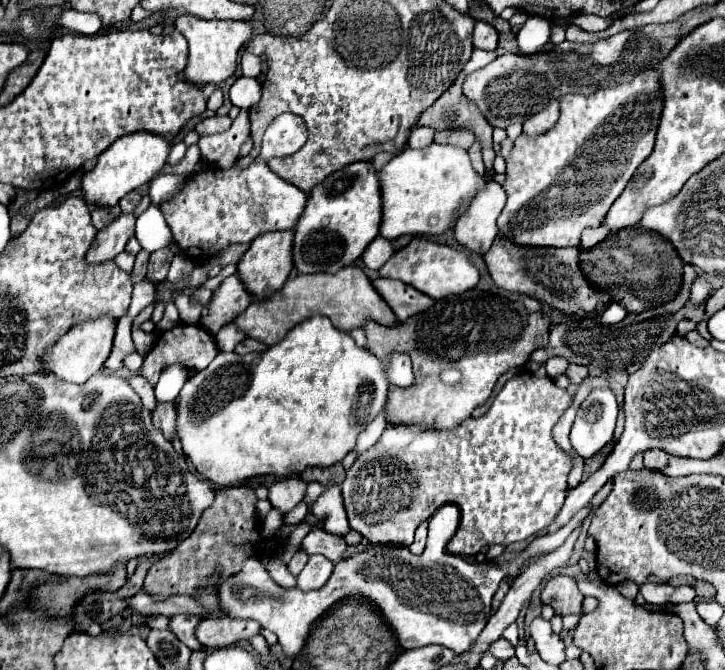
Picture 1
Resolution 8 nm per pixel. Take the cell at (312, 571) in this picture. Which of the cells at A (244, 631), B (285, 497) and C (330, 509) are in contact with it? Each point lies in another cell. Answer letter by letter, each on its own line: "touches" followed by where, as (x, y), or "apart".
A: apart
B: apart
C: apart

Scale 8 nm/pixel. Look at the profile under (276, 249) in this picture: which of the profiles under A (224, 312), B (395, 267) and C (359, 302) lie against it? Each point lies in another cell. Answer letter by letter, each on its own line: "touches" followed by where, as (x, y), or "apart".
A: touches (245, 286)
B: apart
C: touches (272, 294)

